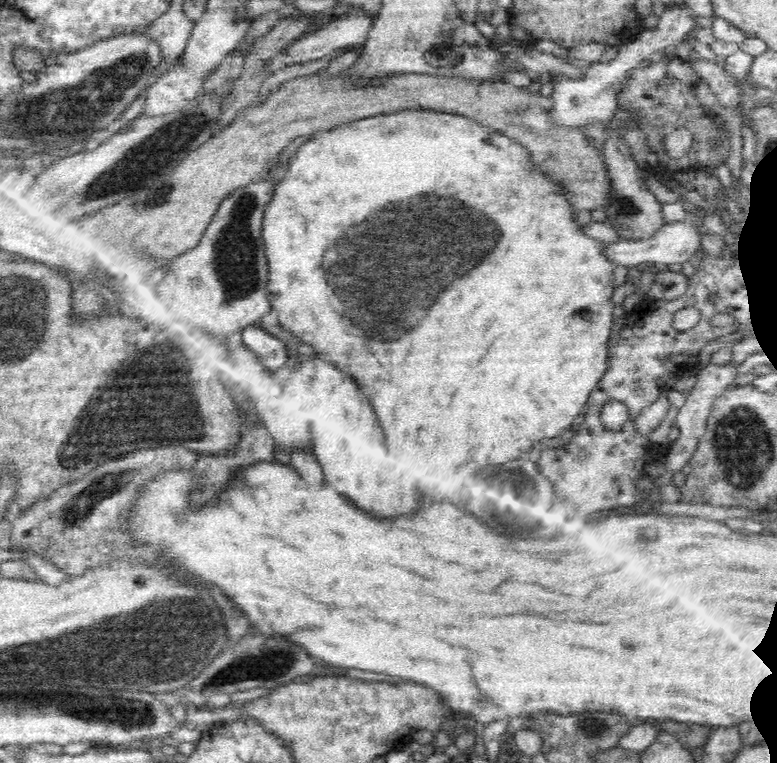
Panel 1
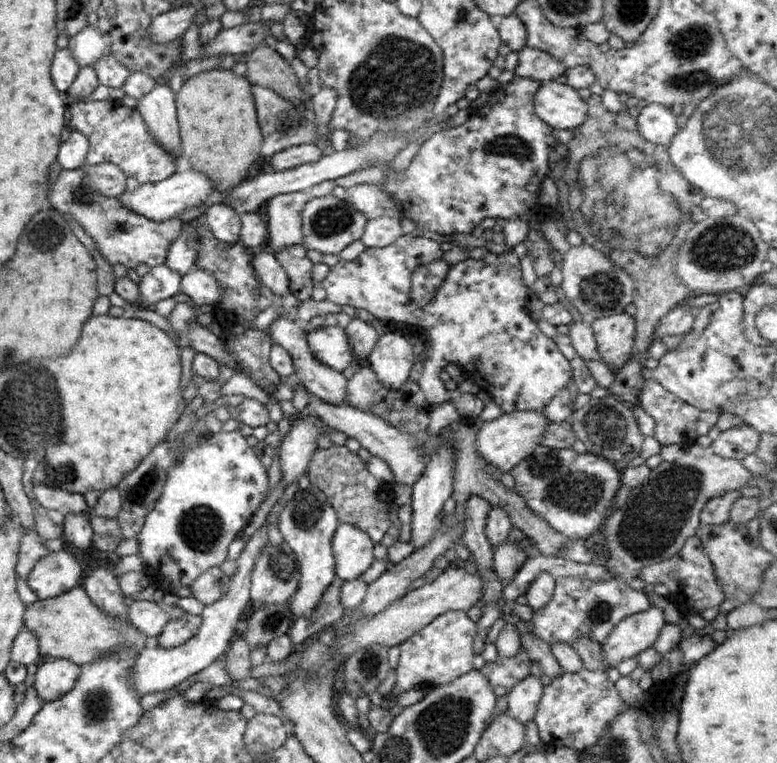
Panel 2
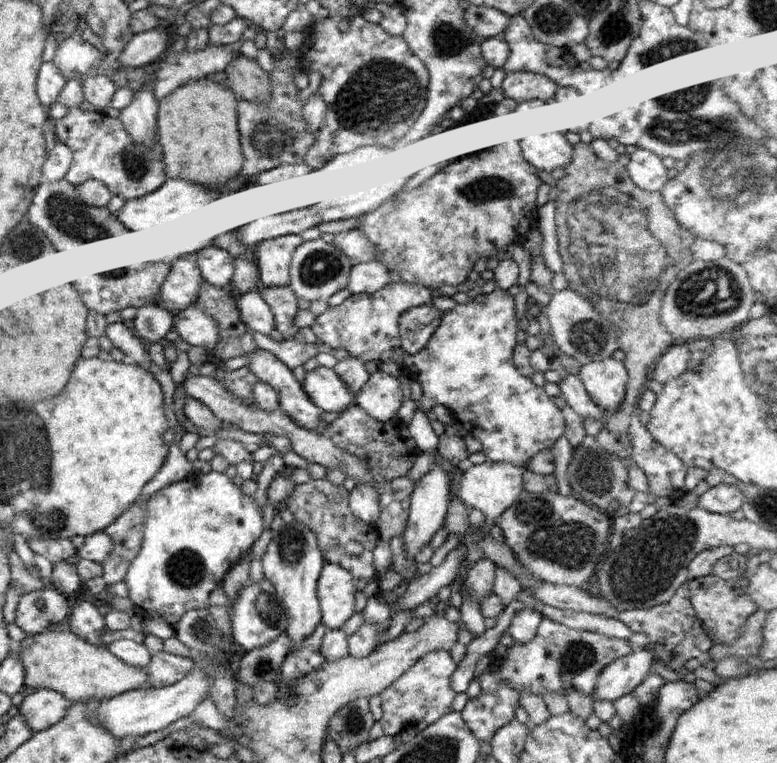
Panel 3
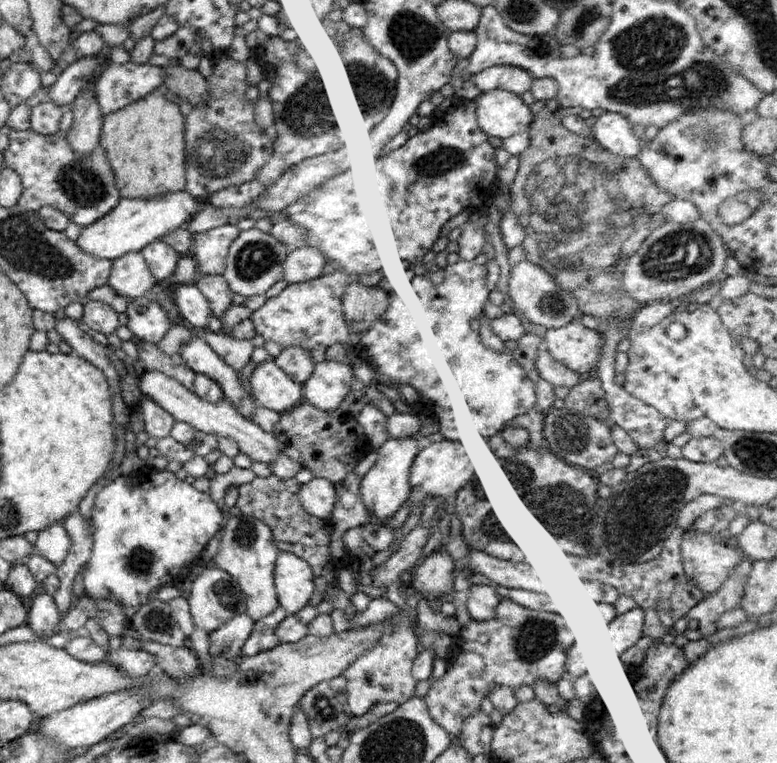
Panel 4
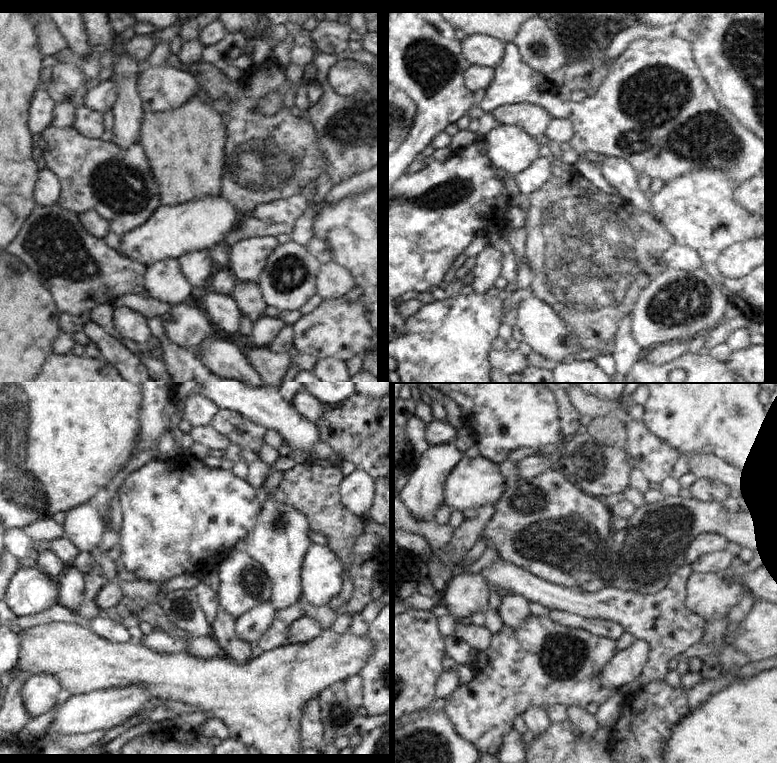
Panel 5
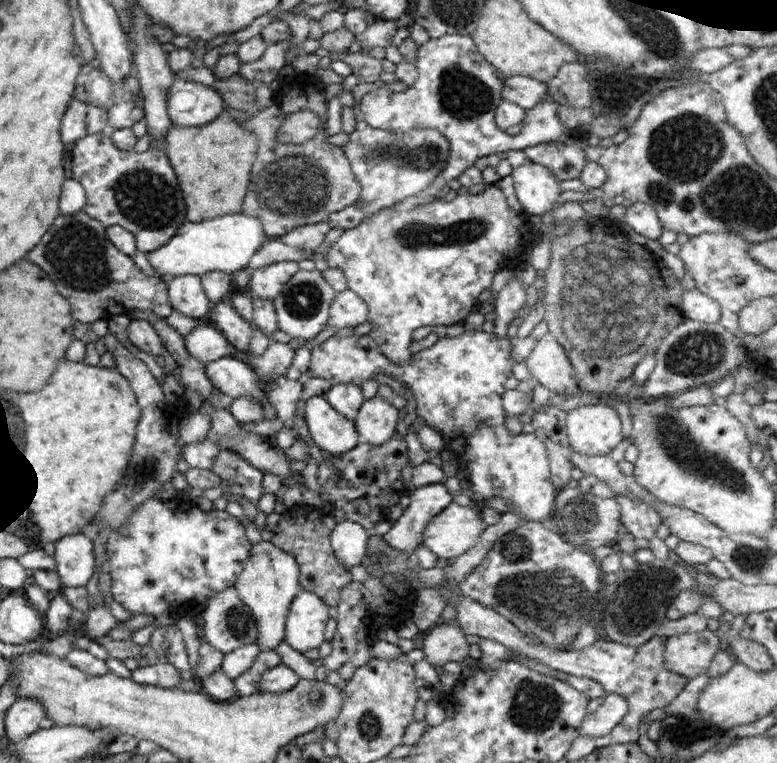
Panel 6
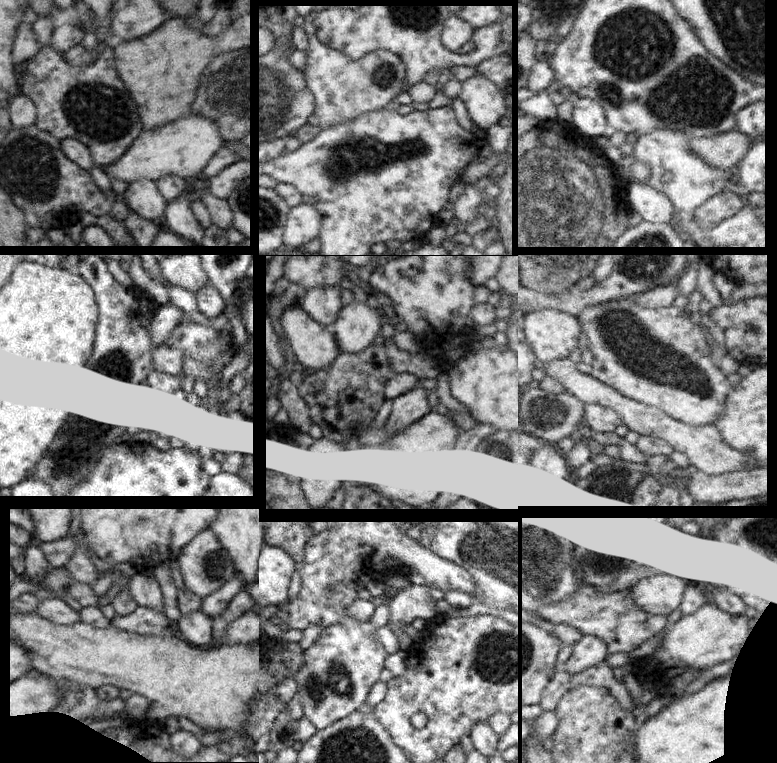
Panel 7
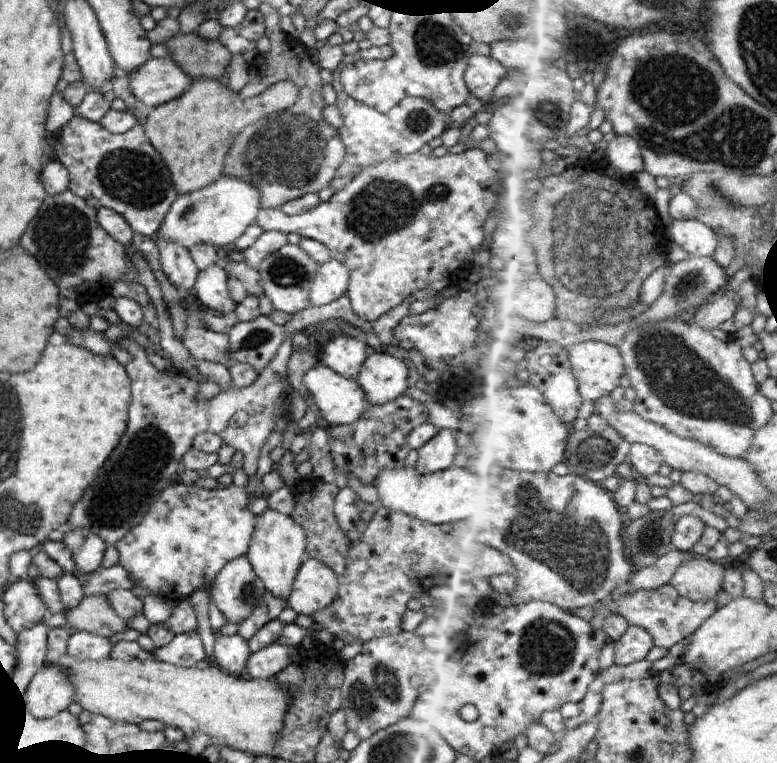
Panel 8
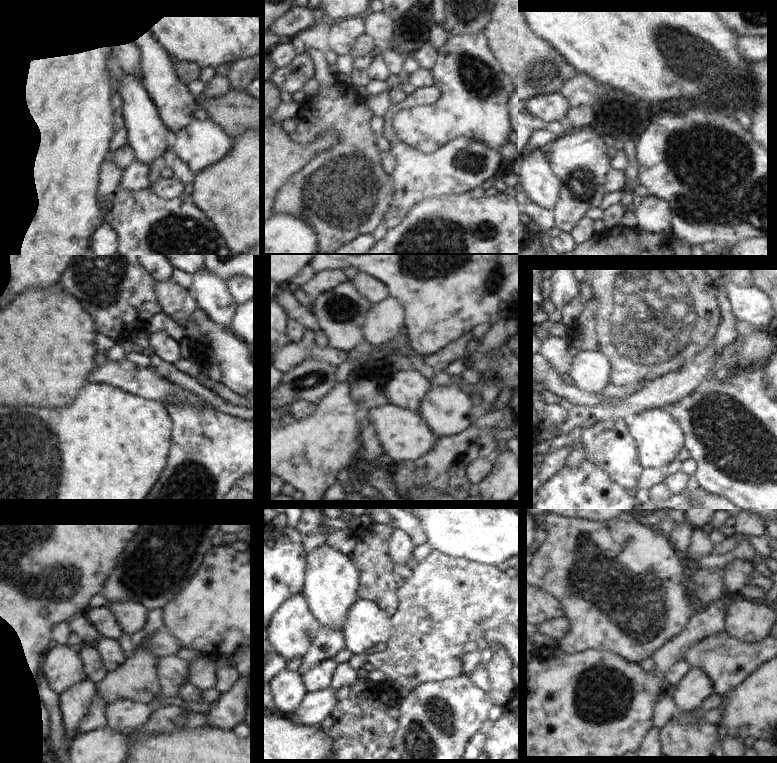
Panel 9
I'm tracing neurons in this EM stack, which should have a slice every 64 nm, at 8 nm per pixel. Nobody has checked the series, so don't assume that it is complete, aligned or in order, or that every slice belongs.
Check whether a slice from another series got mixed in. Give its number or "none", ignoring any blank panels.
1

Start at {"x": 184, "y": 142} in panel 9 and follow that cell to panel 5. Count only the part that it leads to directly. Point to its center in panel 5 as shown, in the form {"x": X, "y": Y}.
{"x": 163, "y": 88}

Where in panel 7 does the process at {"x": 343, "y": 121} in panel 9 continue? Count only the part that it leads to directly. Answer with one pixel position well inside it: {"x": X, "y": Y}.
{"x": 265, "y": 100}

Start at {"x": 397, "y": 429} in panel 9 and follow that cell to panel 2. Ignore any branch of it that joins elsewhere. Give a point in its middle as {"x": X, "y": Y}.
{"x": 330, "y": 344}

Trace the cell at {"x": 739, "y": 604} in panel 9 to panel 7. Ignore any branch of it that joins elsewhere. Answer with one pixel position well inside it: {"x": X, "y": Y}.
{"x": 659, "y": 595}

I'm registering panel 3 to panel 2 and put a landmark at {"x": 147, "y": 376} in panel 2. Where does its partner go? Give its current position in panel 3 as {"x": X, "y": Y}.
{"x": 138, "y": 421}

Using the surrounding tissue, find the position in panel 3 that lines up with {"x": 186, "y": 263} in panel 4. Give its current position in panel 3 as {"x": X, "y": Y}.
{"x": 246, "y": 271}

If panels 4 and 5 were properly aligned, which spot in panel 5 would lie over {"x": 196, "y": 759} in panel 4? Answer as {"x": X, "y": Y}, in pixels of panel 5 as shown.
{"x": 214, "y": 749}

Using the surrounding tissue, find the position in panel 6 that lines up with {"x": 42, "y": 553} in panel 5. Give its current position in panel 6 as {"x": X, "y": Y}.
{"x": 31, "y": 582}

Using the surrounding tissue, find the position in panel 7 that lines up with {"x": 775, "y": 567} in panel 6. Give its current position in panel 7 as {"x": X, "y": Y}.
{"x": 740, "y": 457}

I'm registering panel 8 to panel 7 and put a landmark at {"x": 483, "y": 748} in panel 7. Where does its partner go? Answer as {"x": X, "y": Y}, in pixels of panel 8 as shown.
{"x": 535, "y": 739}

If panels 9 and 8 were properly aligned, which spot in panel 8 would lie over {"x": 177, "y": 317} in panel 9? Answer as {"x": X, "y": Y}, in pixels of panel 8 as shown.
{"x": 137, "y": 279}

